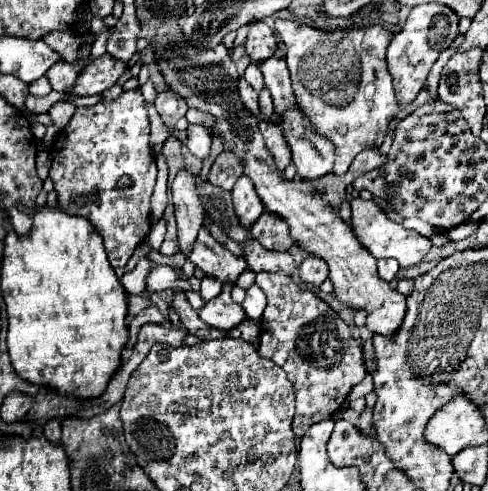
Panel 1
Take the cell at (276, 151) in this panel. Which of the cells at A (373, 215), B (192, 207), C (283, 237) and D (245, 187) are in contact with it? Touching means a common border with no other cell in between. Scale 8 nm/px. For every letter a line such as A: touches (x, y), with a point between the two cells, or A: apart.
A: apart
B: apart
C: apart
D: apart

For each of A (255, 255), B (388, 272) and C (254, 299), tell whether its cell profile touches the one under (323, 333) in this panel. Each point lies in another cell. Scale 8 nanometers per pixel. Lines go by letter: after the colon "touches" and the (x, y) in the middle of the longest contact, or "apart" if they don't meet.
A: touches (274, 272)
B: apart
C: touches (265, 300)

